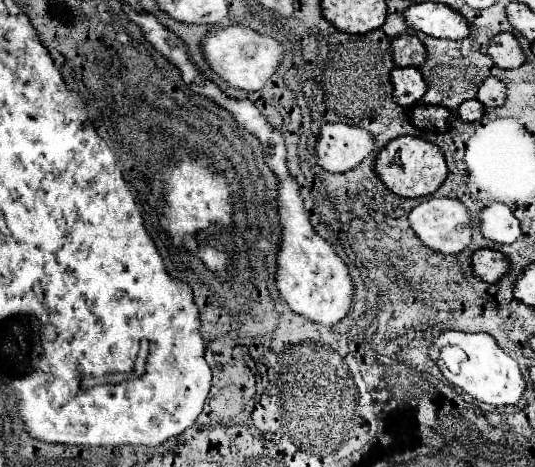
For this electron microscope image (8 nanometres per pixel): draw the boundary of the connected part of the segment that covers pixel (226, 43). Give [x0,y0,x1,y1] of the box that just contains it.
[203,26,285,90]

